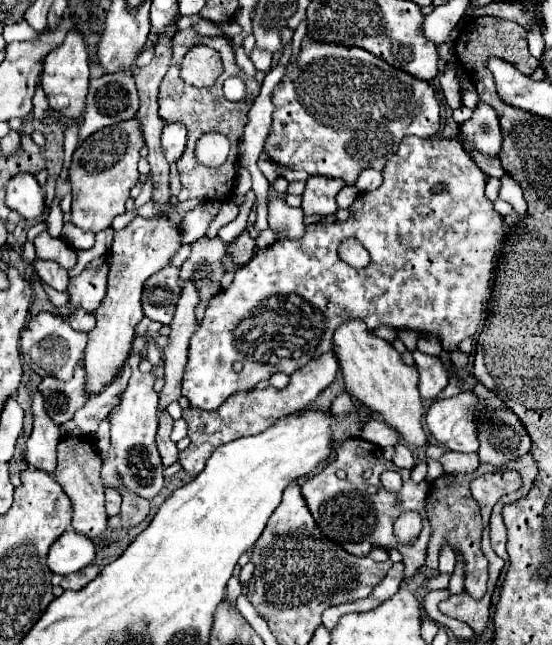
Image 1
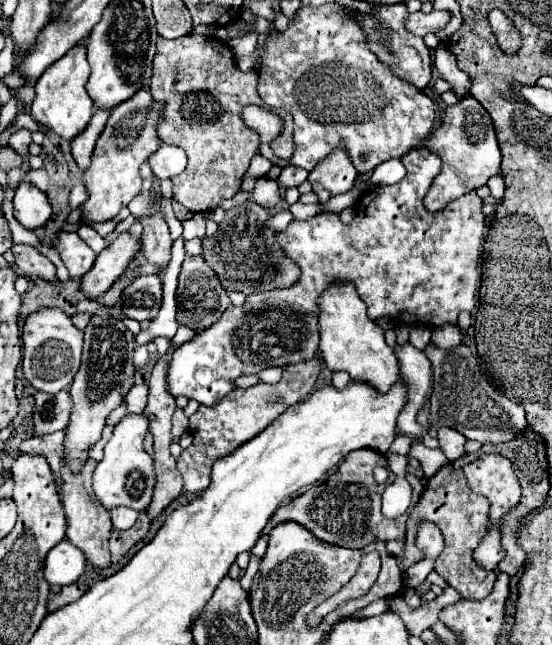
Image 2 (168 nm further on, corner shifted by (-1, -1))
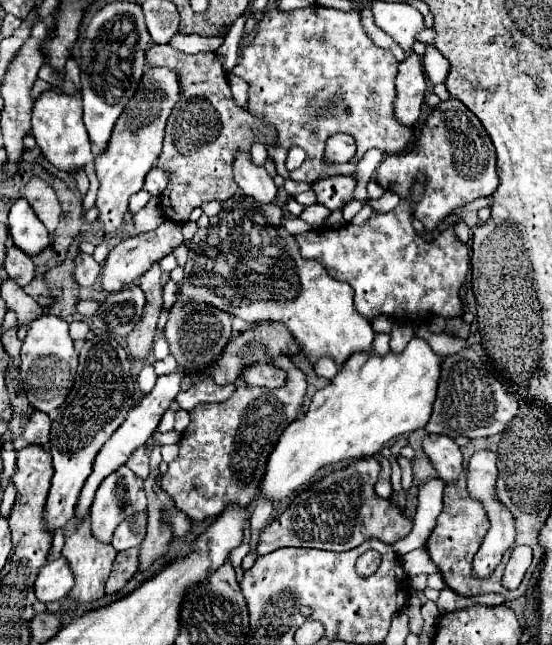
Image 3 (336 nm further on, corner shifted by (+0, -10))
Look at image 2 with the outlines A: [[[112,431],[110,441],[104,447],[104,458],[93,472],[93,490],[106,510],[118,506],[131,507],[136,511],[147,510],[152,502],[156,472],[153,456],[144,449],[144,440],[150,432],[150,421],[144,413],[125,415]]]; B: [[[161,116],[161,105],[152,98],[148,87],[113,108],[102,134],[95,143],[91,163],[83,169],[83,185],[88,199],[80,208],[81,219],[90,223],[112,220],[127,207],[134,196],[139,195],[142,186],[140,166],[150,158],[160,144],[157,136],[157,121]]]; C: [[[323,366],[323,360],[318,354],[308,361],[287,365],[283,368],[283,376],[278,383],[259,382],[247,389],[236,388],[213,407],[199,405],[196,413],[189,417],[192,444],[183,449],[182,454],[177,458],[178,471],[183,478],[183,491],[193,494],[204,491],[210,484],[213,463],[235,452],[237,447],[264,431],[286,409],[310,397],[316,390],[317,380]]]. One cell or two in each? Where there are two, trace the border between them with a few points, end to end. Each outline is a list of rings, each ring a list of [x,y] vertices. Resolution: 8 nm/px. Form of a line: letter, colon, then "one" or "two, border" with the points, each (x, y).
A: one
B: one
C: one

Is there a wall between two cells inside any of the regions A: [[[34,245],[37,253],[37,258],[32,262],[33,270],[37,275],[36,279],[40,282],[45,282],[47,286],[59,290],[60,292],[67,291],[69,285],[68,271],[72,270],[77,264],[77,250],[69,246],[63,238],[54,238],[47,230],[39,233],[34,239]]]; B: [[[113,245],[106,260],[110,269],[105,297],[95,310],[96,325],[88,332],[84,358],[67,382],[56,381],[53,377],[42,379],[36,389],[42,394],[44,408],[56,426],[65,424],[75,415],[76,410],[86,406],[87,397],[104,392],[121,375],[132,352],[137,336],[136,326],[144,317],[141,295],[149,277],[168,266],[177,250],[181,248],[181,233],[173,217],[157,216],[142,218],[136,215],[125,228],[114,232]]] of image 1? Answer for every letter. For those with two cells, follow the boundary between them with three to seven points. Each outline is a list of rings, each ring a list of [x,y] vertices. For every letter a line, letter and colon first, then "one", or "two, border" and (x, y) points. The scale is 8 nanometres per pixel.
A: two, border (37, 258), (53, 259), (67, 271)
B: two, border (81, 364), (85, 375), (84, 391), (87, 396)

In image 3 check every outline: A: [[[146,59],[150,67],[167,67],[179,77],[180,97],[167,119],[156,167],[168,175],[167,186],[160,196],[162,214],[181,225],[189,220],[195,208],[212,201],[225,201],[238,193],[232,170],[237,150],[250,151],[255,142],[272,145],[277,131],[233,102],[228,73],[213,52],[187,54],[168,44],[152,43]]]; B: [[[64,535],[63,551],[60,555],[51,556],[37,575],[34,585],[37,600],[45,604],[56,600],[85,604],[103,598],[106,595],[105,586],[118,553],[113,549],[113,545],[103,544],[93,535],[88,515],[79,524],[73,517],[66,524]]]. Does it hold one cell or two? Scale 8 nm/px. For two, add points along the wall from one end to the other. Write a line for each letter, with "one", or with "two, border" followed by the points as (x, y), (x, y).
A: one
B: two, border (60, 555), (66, 560), (73, 578), (73, 585), (68, 591), (67, 599)

